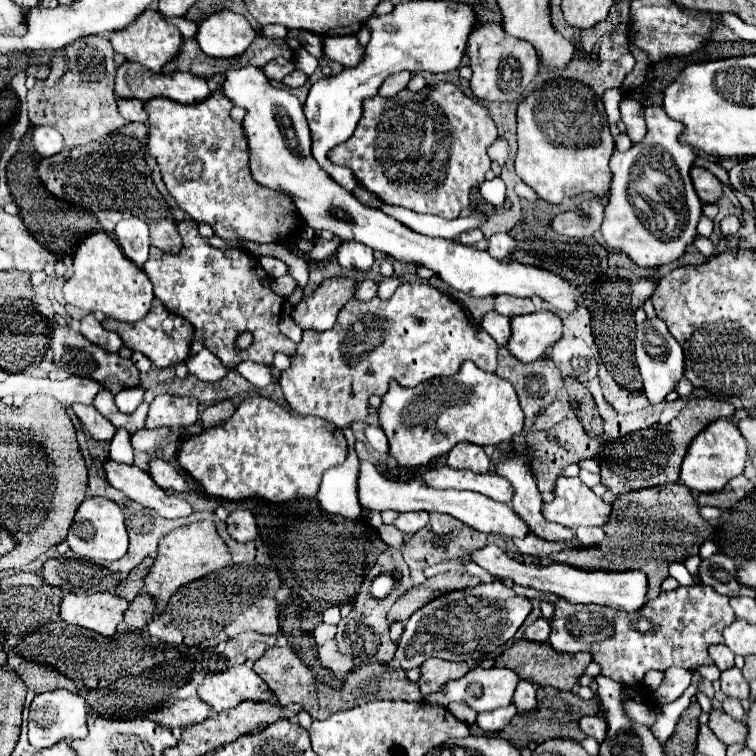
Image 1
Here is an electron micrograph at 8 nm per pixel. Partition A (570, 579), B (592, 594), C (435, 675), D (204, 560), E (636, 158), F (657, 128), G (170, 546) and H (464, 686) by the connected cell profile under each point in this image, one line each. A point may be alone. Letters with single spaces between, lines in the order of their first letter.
A B
C
D G
E F
H

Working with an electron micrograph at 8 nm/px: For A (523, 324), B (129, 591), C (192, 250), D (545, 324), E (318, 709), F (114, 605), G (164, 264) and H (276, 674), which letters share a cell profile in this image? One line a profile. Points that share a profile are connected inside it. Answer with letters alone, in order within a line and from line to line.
A D
B
C G
E H
F

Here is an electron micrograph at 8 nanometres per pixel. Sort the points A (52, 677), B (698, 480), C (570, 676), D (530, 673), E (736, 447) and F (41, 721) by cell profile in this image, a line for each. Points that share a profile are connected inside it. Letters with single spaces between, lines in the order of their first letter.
A
B E
C D
F

